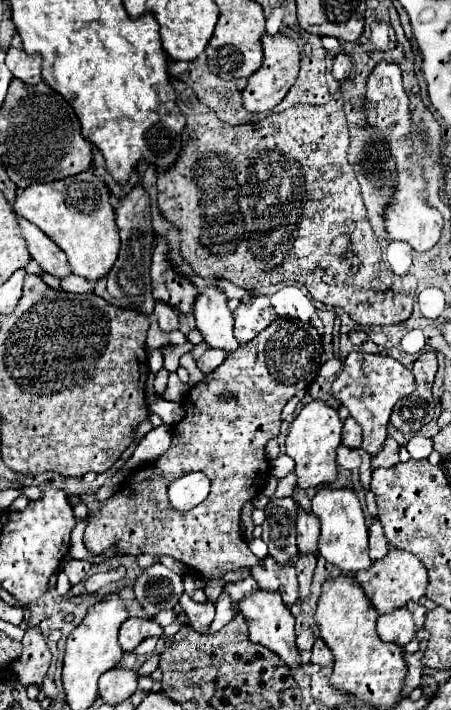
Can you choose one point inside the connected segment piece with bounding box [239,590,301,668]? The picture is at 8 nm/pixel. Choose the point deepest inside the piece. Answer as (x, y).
(270, 623)

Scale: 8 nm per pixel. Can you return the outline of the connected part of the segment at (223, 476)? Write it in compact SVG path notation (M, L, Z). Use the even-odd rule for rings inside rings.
M277 318L271 326L267 326L255 340L239 346L235 352L229 352L225 362L205 376L205 380L189 390L183 398L185 418L177 422L171 430L173 444L171 448L153 464L141 466L133 474L121 482L119 490L99 508L93 508L93 496L87 496L87 506L91 512L91 520L85 528L85 548L89 554L105 554L109 548L117 548L119 556L125 554L153 554L153 556L171 556L181 564L193 568L195 576L201 580L219 580L223 574L239 568L259 566L261 558L257 558L247 542L241 538L239 512L241 506L255 498L267 482L269 462L265 458L265 444L271 438L279 436L281 410L289 398L293 398L299 390L305 390L313 378L315 370L321 366L321 336L311 324L303 324L291 318ZM199 470L211 480L209 498L205 498L199 506L187 512L179 512L169 506L167 486L185 476L187 472Z

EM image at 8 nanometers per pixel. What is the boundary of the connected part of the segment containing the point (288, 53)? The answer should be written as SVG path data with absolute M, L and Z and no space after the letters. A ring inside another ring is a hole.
M265 34L261 38L261 44L263 44L263 64L255 74L247 78L247 86L241 92L243 106L251 114L273 110L283 100L283 96L289 92L299 72L299 48L291 38L287 38L285 34L275 34L275 36Z

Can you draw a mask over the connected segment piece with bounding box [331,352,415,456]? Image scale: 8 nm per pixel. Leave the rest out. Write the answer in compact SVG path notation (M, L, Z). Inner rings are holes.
M351 352L343 368L337 376L337 380L331 386L331 396L349 410L349 414L359 422L363 428L363 444L371 456L377 454L387 438L387 422L391 416L391 410L395 402L401 396L409 396L415 390L415 376L413 372L403 366L399 360L387 356L387 354L365 354L365 352Z

